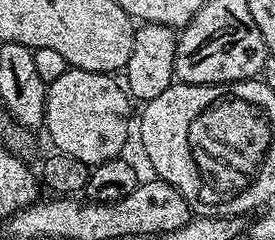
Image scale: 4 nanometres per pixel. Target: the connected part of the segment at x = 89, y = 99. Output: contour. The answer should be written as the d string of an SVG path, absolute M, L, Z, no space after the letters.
M70 67L63 73L63 77L55 77L53 83L48 84L45 93L45 122L44 130L49 130L49 139L56 150L62 155L79 157L79 161L96 165L103 161L111 161L122 154L125 142L129 139L129 103L130 96L120 82L116 83L112 74L104 75L87 69Z

